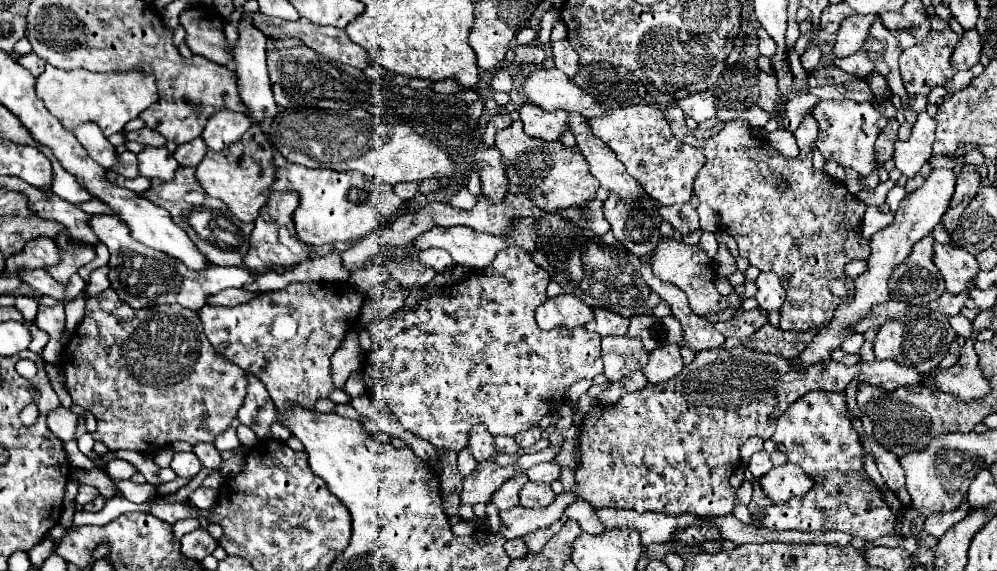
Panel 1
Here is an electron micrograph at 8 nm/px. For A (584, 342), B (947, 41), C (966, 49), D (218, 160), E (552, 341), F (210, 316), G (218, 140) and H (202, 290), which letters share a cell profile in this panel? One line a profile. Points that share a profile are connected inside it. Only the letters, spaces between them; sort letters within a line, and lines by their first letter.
A E
B
C
D
F
G
H

